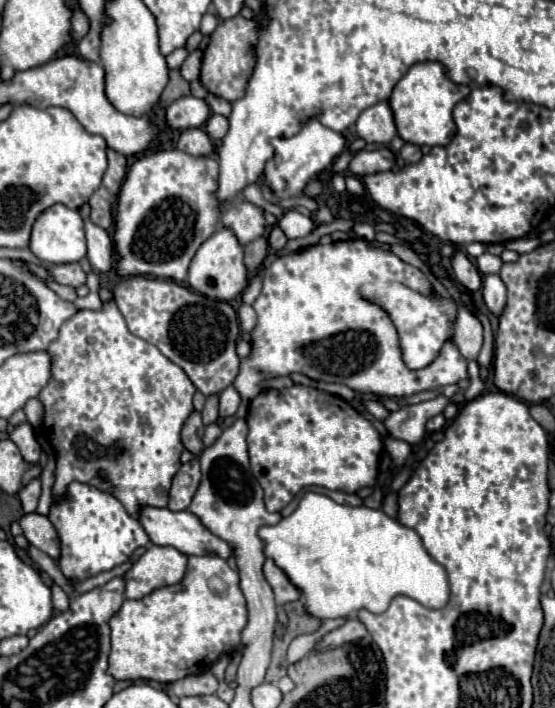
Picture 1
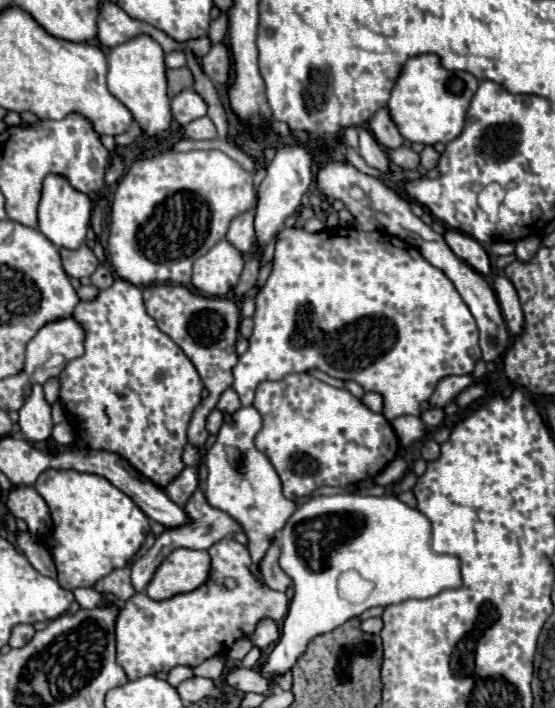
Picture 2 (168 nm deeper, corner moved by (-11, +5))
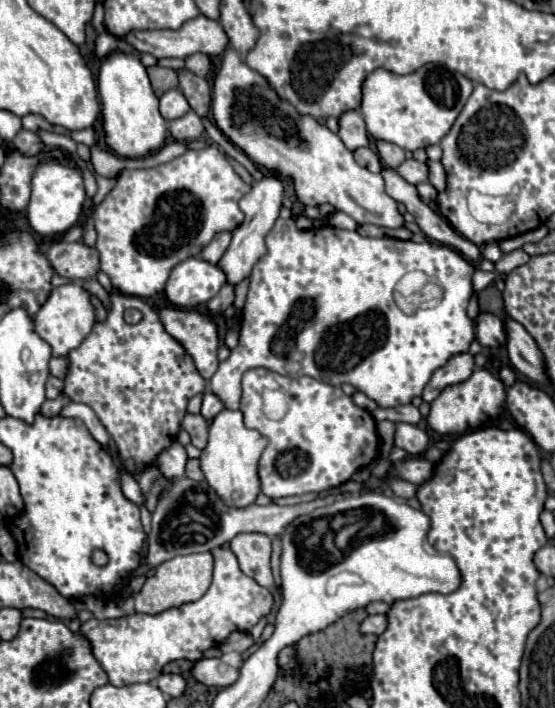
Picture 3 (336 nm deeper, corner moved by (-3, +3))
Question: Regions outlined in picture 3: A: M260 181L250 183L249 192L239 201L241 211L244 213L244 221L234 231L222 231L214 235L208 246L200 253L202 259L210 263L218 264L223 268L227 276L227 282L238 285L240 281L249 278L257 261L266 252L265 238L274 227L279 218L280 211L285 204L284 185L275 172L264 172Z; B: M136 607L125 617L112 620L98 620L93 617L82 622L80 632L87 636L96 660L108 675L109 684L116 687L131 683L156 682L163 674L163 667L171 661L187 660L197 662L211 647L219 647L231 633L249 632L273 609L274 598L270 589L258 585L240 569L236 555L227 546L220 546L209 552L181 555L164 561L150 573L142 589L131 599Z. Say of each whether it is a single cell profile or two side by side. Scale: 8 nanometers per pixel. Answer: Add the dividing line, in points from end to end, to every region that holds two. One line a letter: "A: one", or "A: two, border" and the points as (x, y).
A: two, border (231, 232), (231, 240), (218, 263)
B: two, border (209, 551), (213, 559), (212, 578), (209, 586), (197, 599), (154, 614), (132, 610)

